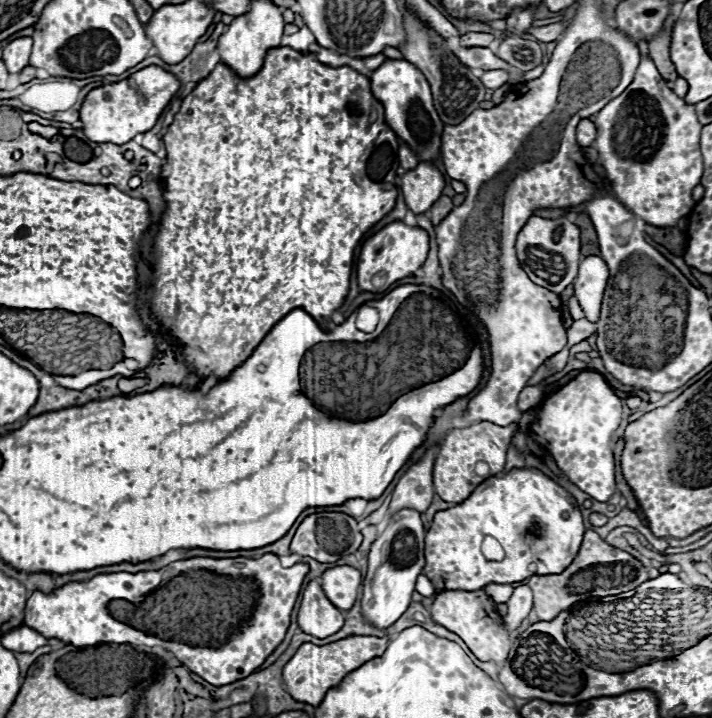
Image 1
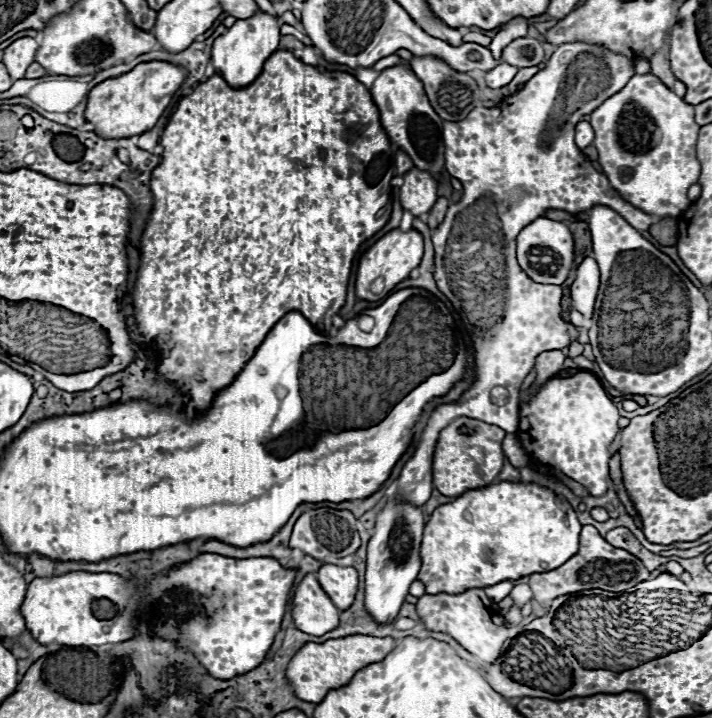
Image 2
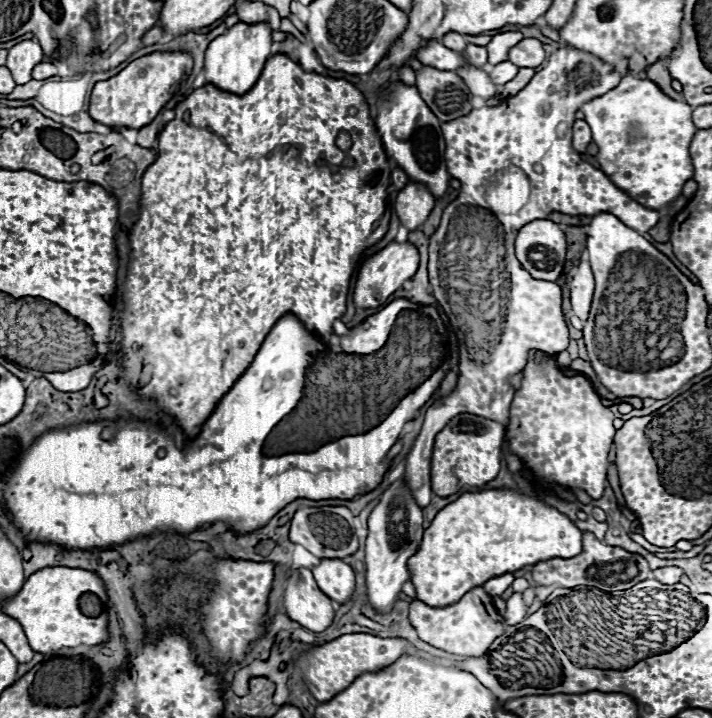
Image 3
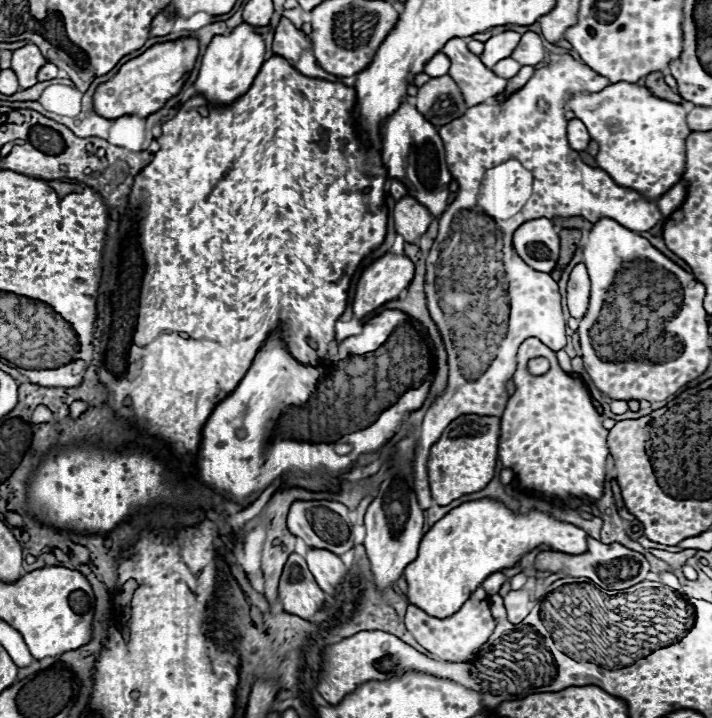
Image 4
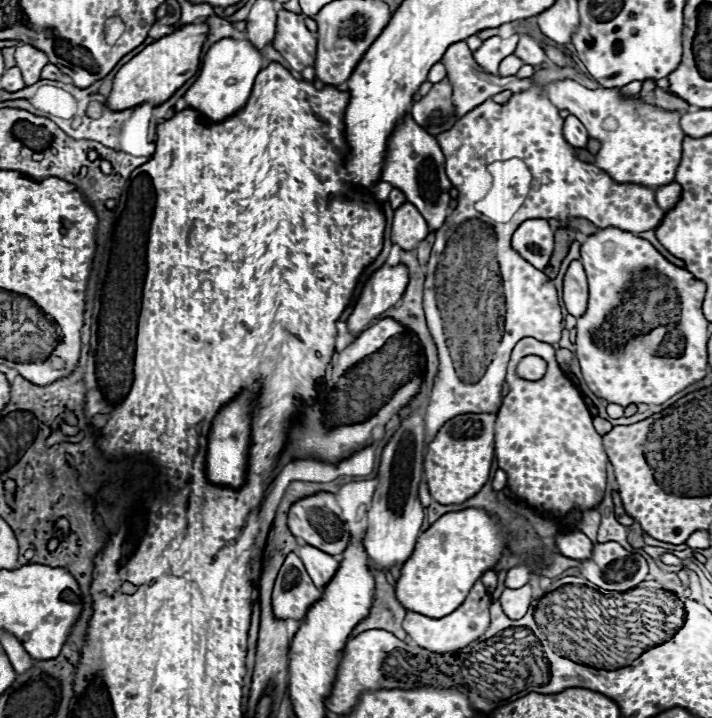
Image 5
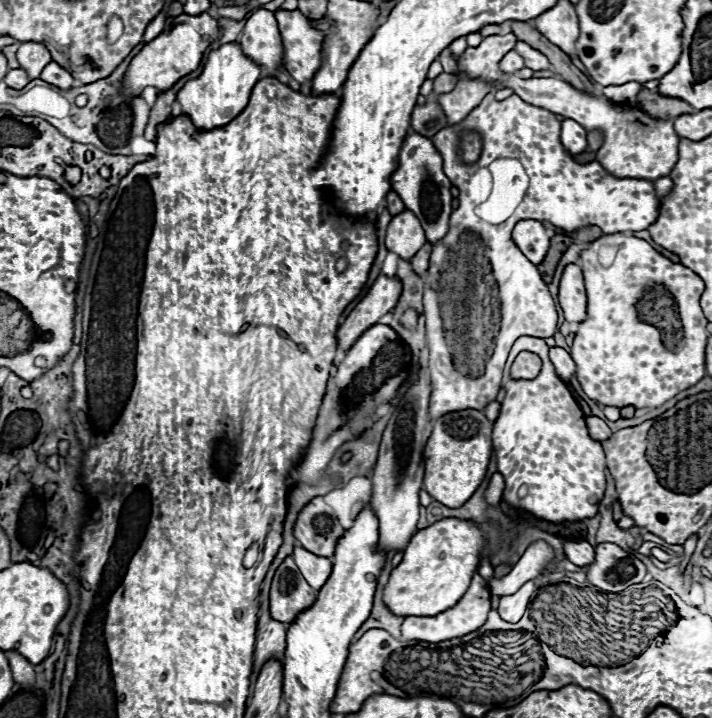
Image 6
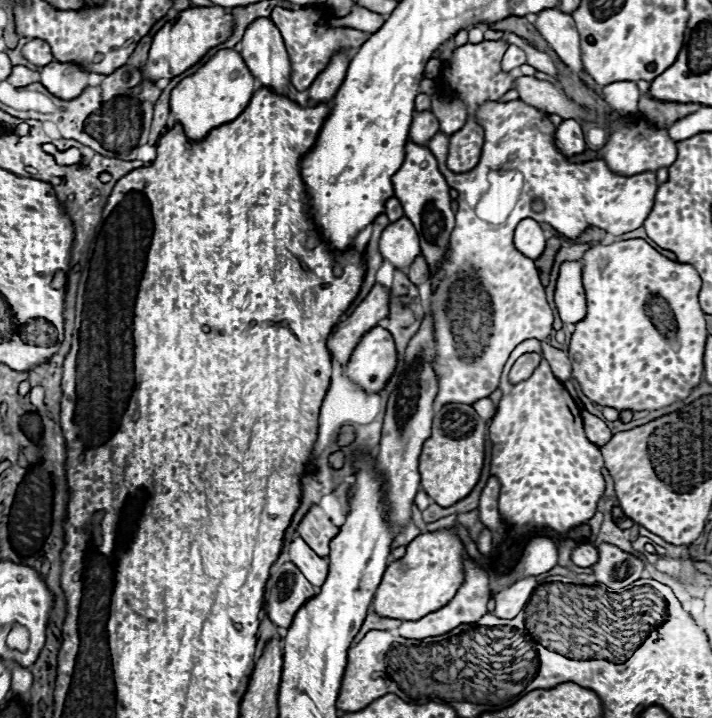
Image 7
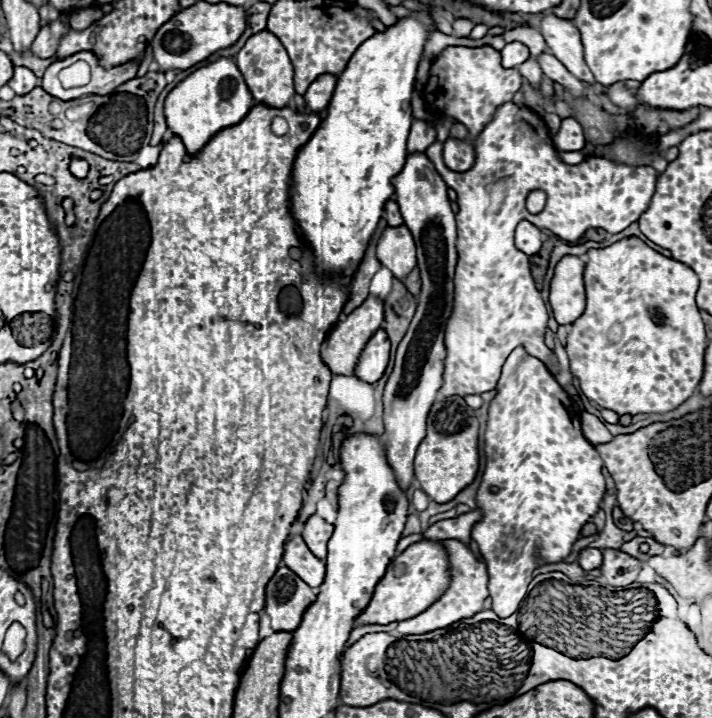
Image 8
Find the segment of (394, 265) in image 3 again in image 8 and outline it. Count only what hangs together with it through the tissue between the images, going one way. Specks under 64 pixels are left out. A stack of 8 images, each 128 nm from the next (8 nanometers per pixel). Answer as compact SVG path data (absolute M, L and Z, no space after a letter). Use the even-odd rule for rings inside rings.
M368 296L362 306L358 306L352 314L348 314L348 318L344 322L338 322L332 332L328 334L328 338L324 340L322 344L322 350L320 350L320 356L322 360L326 362L326 366L332 370L332 374L338 374L338 376L354 376L354 368L356 368L356 362L366 346L366 342L372 338L372 334L380 328L384 320L384 308L382 308L382 302L374 296Z

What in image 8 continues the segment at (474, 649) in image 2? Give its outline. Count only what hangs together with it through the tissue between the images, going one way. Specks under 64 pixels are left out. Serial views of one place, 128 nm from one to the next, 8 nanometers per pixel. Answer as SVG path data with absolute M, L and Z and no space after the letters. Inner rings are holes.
M446 540L444 548L448 552L448 562L450 562L450 586L422 614L418 614L414 618L408 618L408 620L402 620L396 628L400 634L426 634L426 632L434 632L434 630L440 630L440 628L448 628L454 622L470 618L470 616L474 616L476 612L482 610L484 600L488 598L488 588L486 588L488 574L486 574L484 560L478 560L472 554L472 550L460 540Z

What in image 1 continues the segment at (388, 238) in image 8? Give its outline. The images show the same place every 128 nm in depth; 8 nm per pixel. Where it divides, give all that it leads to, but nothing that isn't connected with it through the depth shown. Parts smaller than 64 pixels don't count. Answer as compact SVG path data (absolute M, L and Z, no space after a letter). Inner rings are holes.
M420 162L416 168L402 176L402 194L408 208L416 214L426 212L440 198L444 188L444 178L440 170L432 164Z

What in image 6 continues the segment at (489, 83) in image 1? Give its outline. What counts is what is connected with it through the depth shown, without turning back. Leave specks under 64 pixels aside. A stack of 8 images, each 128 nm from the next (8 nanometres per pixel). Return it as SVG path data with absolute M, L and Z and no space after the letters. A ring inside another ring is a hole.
M516 50L506 52L504 58L500 60L500 70L502 72L514 72L514 70L520 70L520 68L524 68L524 60Z

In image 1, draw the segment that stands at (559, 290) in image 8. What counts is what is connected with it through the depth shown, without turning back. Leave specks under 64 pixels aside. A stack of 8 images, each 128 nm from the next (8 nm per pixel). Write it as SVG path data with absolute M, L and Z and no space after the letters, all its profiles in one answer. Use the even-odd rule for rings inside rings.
M586 256L580 262L580 272L574 282L574 296L578 298L586 320L590 322L596 322L600 316L600 304L608 276L608 266L600 256Z

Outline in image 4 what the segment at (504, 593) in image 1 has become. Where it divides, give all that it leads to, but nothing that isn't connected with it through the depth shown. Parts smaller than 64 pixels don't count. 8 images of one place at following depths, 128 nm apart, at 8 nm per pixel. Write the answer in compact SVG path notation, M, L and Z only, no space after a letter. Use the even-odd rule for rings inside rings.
M494 572L492 576L488 576L484 582L482 582L482 588L488 592L488 594L498 594L500 586L506 582L506 576L502 572Z

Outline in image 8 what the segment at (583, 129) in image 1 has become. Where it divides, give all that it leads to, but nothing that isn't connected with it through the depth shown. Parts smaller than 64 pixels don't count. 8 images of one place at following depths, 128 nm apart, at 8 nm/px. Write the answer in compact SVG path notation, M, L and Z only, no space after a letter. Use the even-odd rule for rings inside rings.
M574 118L562 120L562 126L554 136L554 146L564 152L576 152L576 150L582 150L584 144L586 140L582 134L582 126Z

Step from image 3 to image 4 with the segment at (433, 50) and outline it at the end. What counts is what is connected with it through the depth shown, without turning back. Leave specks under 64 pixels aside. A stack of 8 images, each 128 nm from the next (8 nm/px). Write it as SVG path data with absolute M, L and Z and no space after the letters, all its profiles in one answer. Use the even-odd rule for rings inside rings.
M438 52L438 54L426 64L424 72L426 72L428 76L444 76L444 74L448 72L448 68L450 68L450 60L448 60L442 52Z

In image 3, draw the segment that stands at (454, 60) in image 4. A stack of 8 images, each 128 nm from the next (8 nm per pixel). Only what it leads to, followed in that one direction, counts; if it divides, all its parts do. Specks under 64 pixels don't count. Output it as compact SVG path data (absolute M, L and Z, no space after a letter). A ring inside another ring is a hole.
M456 32L446 34L446 36L442 38L442 44L444 44L446 48L452 48L454 52L464 52L464 48L466 48L464 36L462 36L462 34L456 34ZM462 66L456 70L456 74L468 84L470 92L474 96L480 96L484 100L492 98L496 92L498 92L498 86L492 84L488 72L484 72L482 68L476 68L476 66Z

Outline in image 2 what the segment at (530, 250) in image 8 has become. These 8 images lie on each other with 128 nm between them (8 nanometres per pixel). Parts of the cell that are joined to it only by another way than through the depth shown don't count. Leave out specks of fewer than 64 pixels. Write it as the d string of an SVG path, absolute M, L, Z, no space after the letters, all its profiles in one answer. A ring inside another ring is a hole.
M536 218L518 234L518 262L522 270L540 284L562 284L568 278L574 260L574 240L568 226L550 218ZM532 248L550 248L560 254L562 264L554 276L540 274L528 262L528 252Z

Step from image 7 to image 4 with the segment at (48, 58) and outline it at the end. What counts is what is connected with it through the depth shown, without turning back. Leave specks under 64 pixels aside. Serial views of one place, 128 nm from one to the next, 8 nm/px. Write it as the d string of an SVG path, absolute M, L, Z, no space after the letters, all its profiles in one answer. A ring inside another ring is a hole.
M26 44L26 46L18 48L18 50L14 50L12 70L16 72L22 90L30 88L30 86L34 86L38 82L36 74L44 64L46 64L46 60L44 60L44 56L40 54L40 50L34 44Z

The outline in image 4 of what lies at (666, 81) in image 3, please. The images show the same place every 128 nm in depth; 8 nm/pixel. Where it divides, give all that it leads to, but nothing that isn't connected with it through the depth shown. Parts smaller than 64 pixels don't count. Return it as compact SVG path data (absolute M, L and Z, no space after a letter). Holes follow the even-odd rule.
M652 72L646 76L646 88L656 96L656 98L662 98L662 100L668 100L668 102L674 102L674 104L682 104L684 100L680 98L680 94L674 94L670 90L670 86L664 82L664 74L662 72Z

